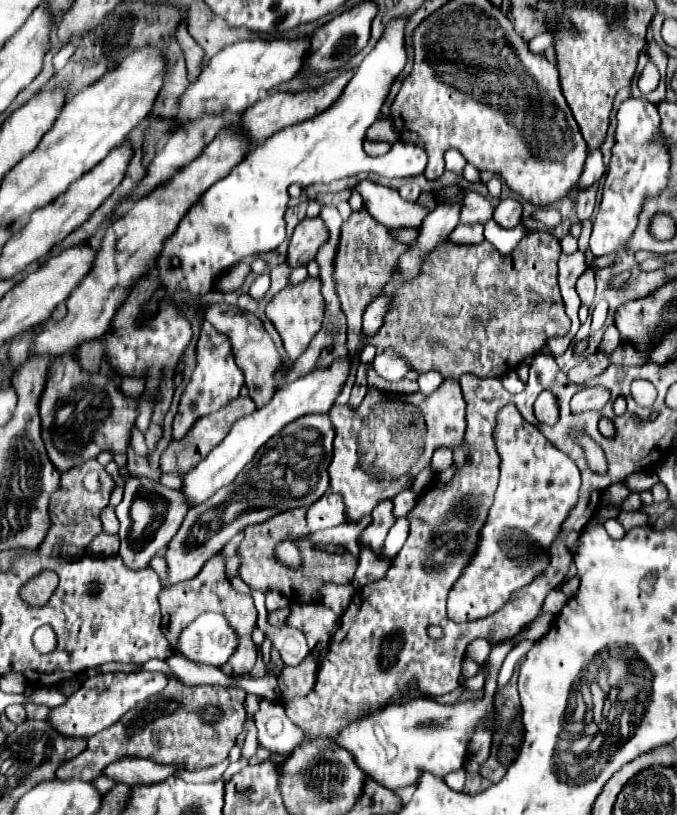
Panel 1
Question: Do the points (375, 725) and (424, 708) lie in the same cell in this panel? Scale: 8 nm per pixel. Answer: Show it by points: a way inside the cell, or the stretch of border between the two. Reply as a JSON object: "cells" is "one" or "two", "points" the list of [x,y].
{"cells":"one","points":[[400,723]]}

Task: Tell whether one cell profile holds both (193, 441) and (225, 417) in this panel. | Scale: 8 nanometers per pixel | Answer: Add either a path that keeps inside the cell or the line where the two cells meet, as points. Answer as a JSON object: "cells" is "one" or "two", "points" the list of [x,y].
{"cells":"one","points":[[209,433]]}

